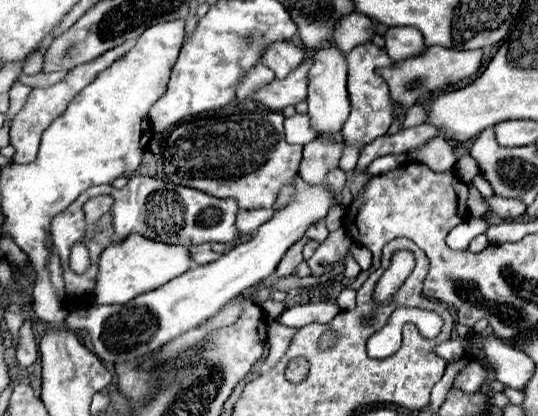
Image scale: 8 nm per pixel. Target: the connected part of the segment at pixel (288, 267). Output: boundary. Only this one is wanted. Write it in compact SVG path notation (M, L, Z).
M306 238L298 240L296 244L292 244L292 246L286 250L286 254L284 254L284 258L280 260L280 264L278 264L274 276L281 278L284 276L290 276L290 274L296 272L298 264L304 260L304 258L302 258L302 246L304 246L304 244L306 244Z

